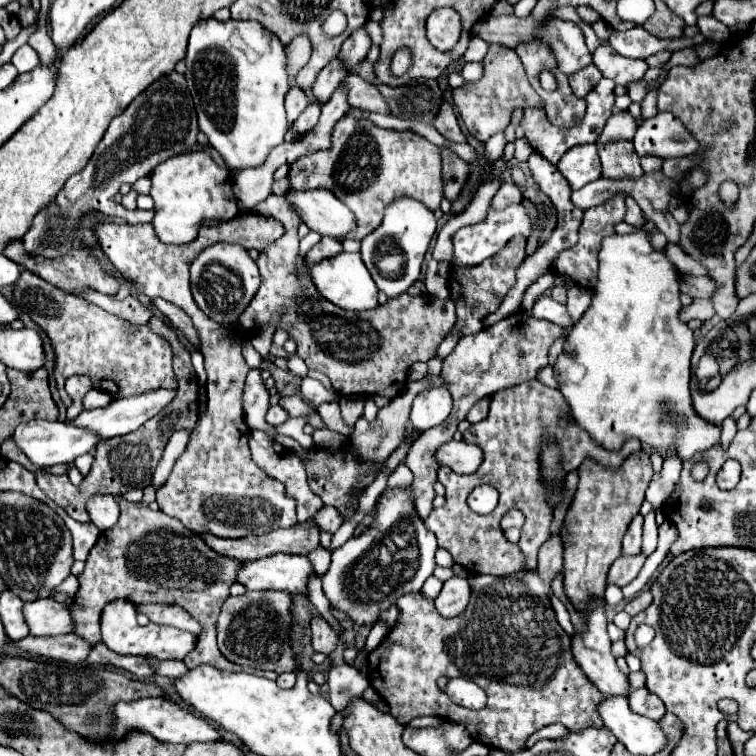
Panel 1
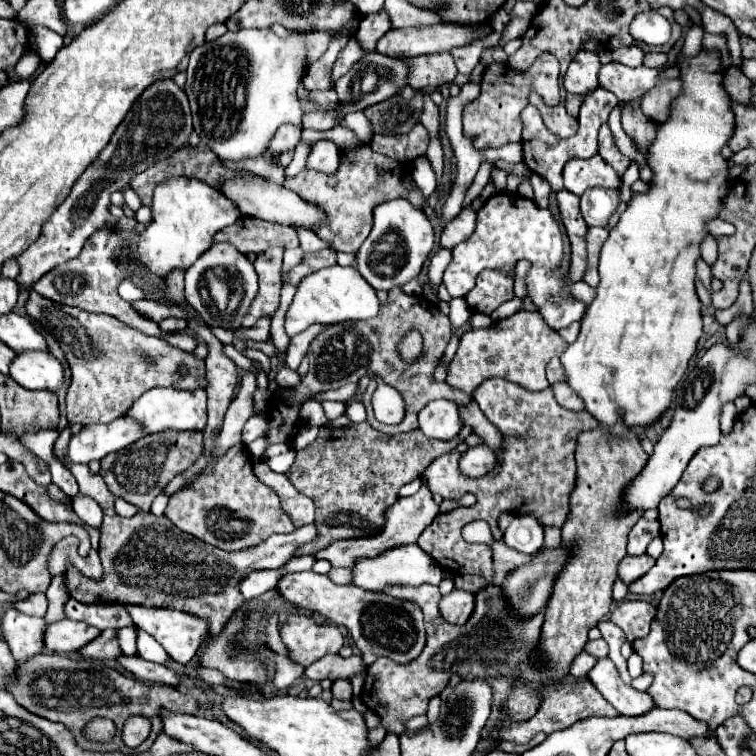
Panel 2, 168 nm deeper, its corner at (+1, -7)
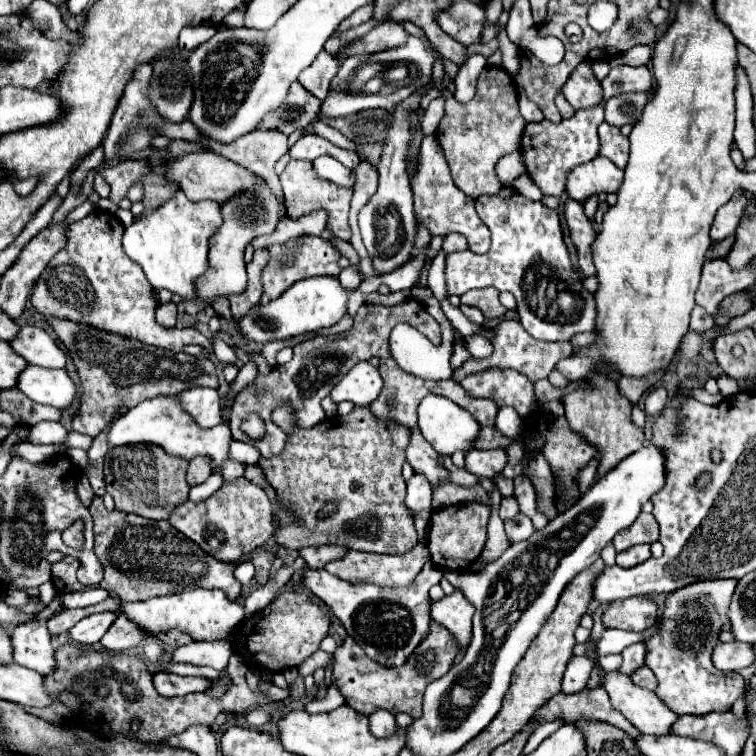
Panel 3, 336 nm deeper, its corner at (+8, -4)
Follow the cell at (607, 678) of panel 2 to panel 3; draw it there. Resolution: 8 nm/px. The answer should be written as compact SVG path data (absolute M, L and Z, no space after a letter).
M606 672L604 688L610 694L612 706L622 712L642 734L666 736L672 732L672 724L678 720L670 708L646 688L636 686L630 676L620 672Z

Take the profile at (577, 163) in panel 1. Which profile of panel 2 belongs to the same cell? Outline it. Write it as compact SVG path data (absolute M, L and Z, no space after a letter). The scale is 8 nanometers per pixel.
M593 155L591 159L571 159L565 163L563 169L565 189L581 195L591 187L619 187L621 179L615 171L599 157Z

